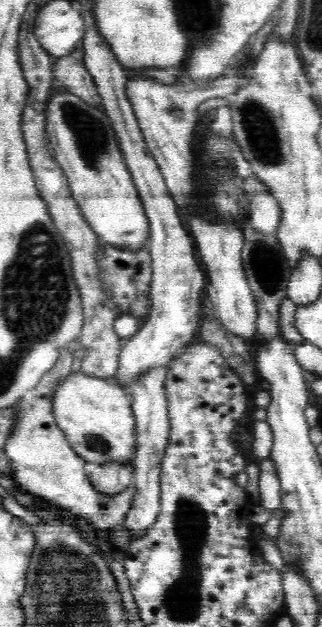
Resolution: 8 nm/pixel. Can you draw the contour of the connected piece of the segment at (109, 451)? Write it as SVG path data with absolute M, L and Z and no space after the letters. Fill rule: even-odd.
M71 373L61 379L52 391L52 412L55 422L71 447L90 465L103 463L134 463L137 451L136 420L132 411L133 400L126 391L99 379L79 373Z

